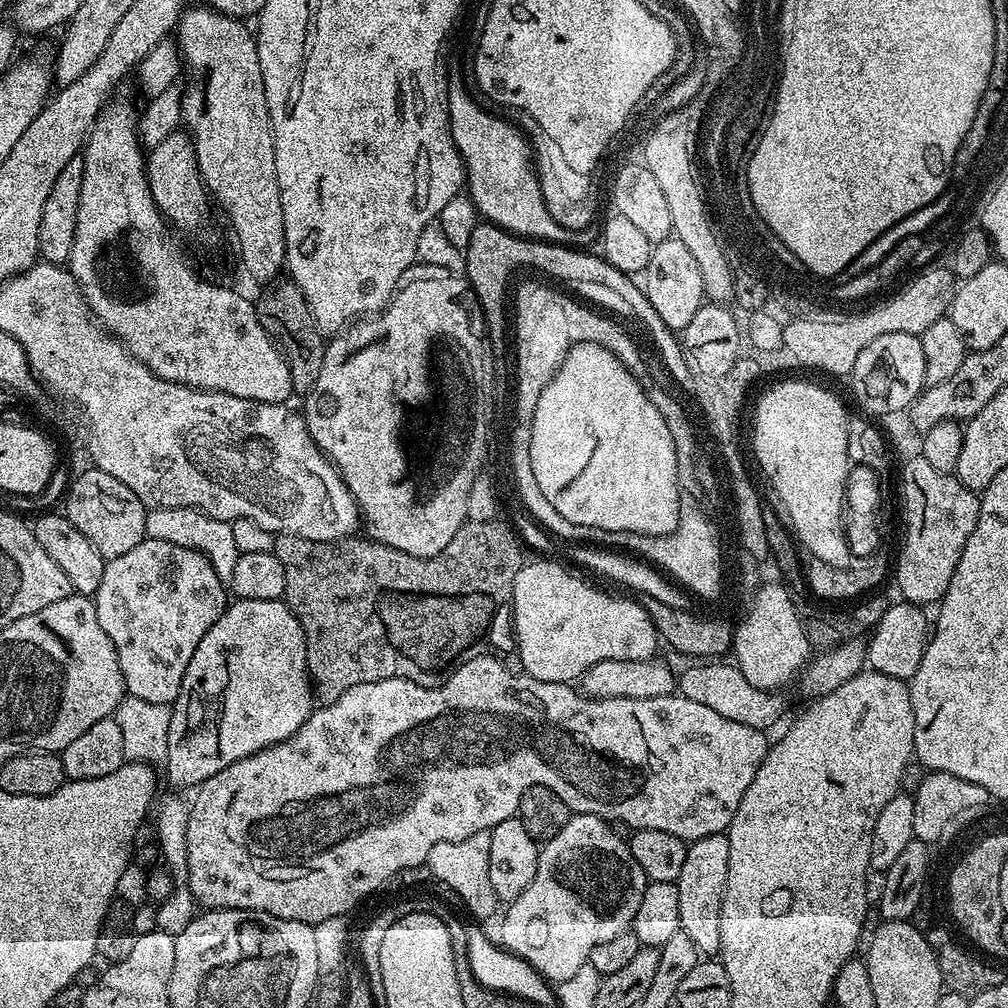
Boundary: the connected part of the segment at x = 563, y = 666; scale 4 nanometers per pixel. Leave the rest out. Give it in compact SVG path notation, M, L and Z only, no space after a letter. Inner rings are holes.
M536 558L540 560L529 559L518 570L518 574L514 578L514 590L512 591L512 602L510 605L510 613L512 612L512 620L516 623L516 644L520 647L520 664L525 673L533 676L535 680L542 682L558 682L566 684L575 681L583 672L588 672L590 666L594 666L598 662L606 662L607 660L650 660L657 655L656 644L658 645L658 633L654 622L650 618L650 614L646 614L646 610L641 606L639 599L630 598L627 600L624 596L611 596L608 592L603 592L600 588L595 588L592 584L587 584L584 580L579 580L572 572L567 572L560 564L555 564L552 558Z

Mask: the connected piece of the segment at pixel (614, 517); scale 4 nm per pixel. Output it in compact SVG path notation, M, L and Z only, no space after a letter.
M576 344L565 354L564 360L560 363L560 369L552 375L552 381L542 390L542 394L538 398L538 406L534 406L528 449L530 450L530 470L534 470L534 482L538 482L538 490L542 490L546 502L550 502L550 506L554 506L554 510L558 510L558 514L562 514L562 518L566 518L566 522L574 522L578 526L596 526L608 532L633 532L634 534L644 536L666 536L679 529L682 519L682 513L680 513L680 492L682 496L682 485L679 482L678 462L675 461L674 438L670 438L670 430L667 428L662 414L658 414L658 406L654 406L654 402L650 402L645 385L632 376L630 370L626 370L626 366L613 352L606 350L601 344Z

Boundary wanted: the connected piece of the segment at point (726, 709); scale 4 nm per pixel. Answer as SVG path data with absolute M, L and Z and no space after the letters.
M692 662L684 673L678 676L679 695L699 702L701 706L710 706L722 718L730 718L730 722L742 722L742 726L768 730L768 727L784 712L783 695L767 692L758 686L750 686L740 673L735 663L724 662Z

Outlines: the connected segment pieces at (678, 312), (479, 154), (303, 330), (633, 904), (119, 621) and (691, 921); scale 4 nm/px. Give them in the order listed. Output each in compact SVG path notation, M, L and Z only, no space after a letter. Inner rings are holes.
M675 238L659 241L653 247L650 262L646 262L642 273L642 287L650 306L658 310L658 318L662 318L662 322L673 330L686 327L690 318L694 318L694 314L698 314L700 307L706 303L698 262L694 262L694 254L690 254L690 250L686 250L686 246Z
M460 70L448 72L448 120L452 124L452 137L466 169L466 188L476 203L476 211L485 221L505 228L520 237L553 245L588 246L594 240L592 228L566 230L550 218L542 198L540 177L534 167L534 152L525 133L509 122L480 109L464 89Z
M277 279L261 292L264 293L258 298L255 297L254 300L258 322L262 322L266 334L276 343L284 356L286 366L290 370L293 393L306 394L314 386L318 378L318 370L322 370L322 358L326 347L325 337L310 314L310 306L306 306L306 298L302 298L302 290L298 290L293 280Z
M569 815L566 826L562 826L554 838L543 841L538 870L534 870L530 886L526 886L526 890L522 890L522 894L505 907L508 909L504 917L503 912L499 917L499 943L534 966L534 970L542 973L549 982L572 978L580 967L587 965L594 946L602 946L625 935L631 929L634 914L638 914L638 902L642 902L642 894L650 881L646 874L642 874L642 866L634 862L628 840L612 828L615 827L601 816Z
M145 538L134 550L122 554L122 558L105 563L102 586L98 586L94 603L102 630L106 630L110 642L114 642L127 695L142 698L142 702L172 705L180 693L186 666L190 666L190 658L194 658L194 650L198 650L198 642L202 642L202 634L218 622L230 603L230 596L207 556L173 542Z
M723 832L694 840L688 844L682 874L676 880L680 931L698 946L701 954L716 954L720 950L720 911L726 890L726 874L730 868L730 842Z

